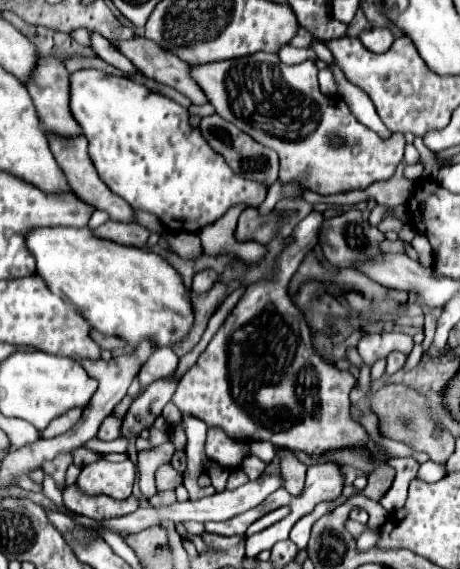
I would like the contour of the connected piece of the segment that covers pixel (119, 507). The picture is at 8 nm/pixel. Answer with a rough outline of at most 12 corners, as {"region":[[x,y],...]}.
{"region":[[70,485],[70,511],[94,521],[126,515],[140,507],[130,495],[118,501],[110,495],[88,495]]}

